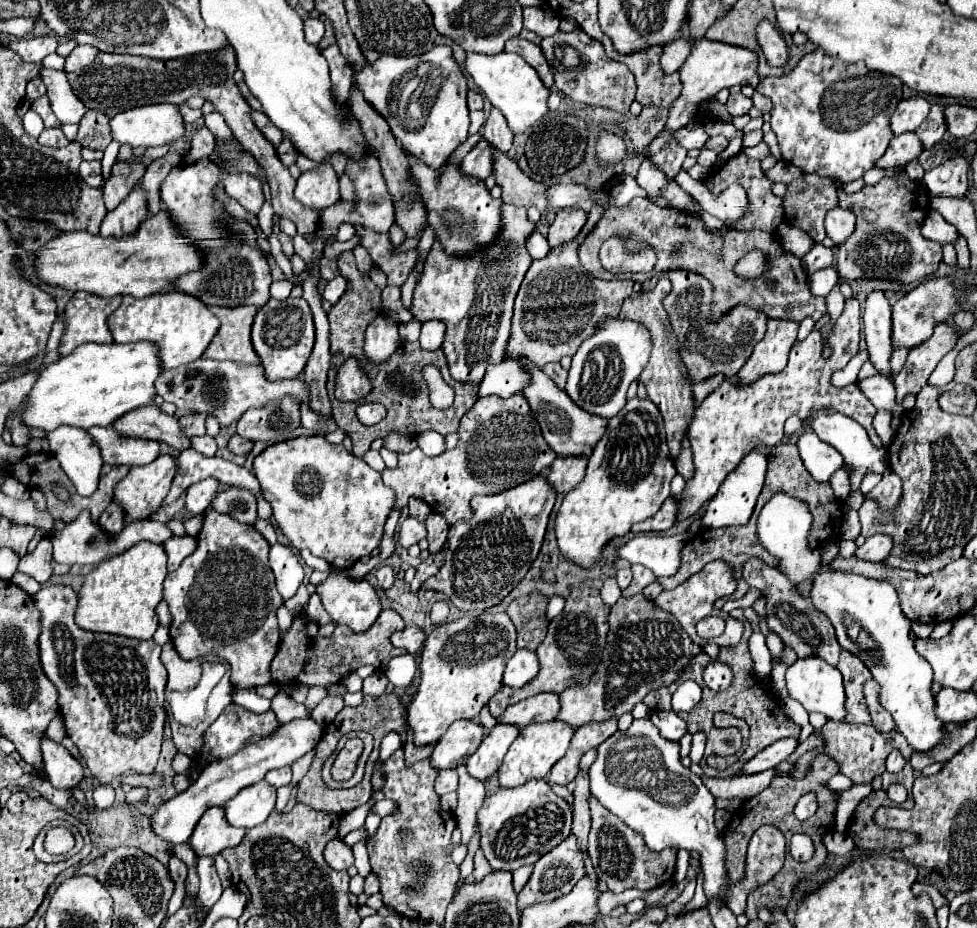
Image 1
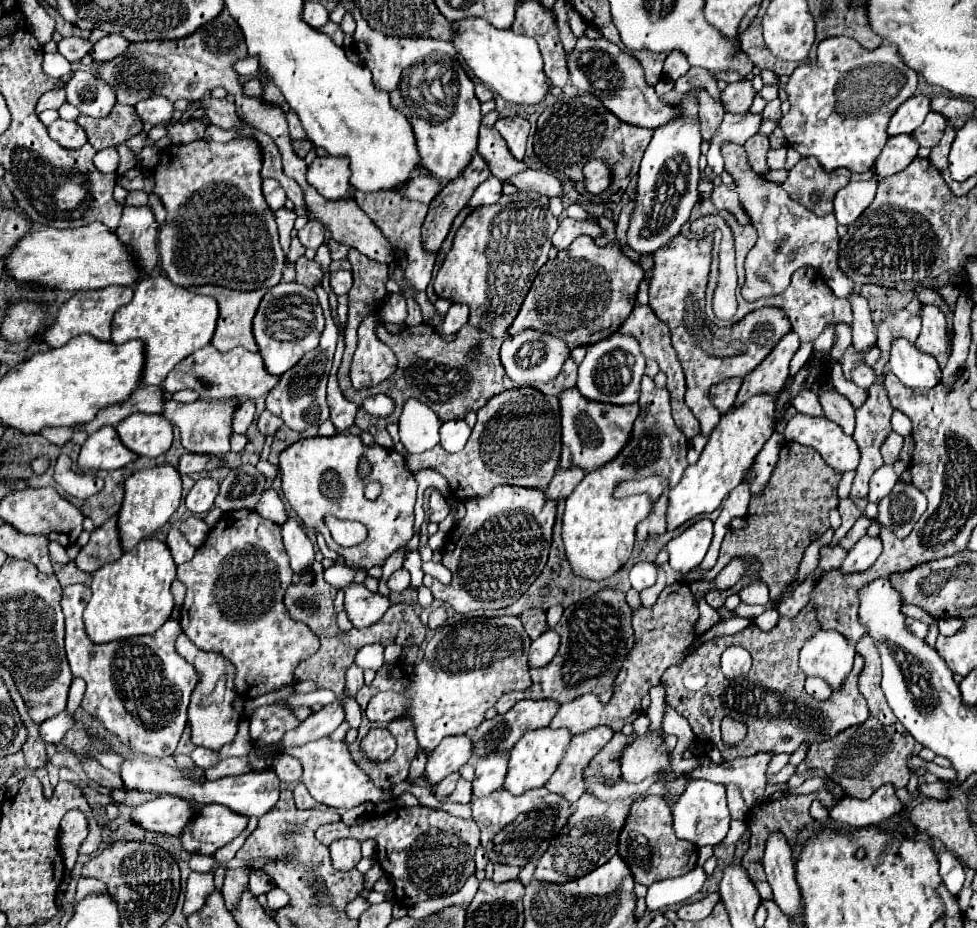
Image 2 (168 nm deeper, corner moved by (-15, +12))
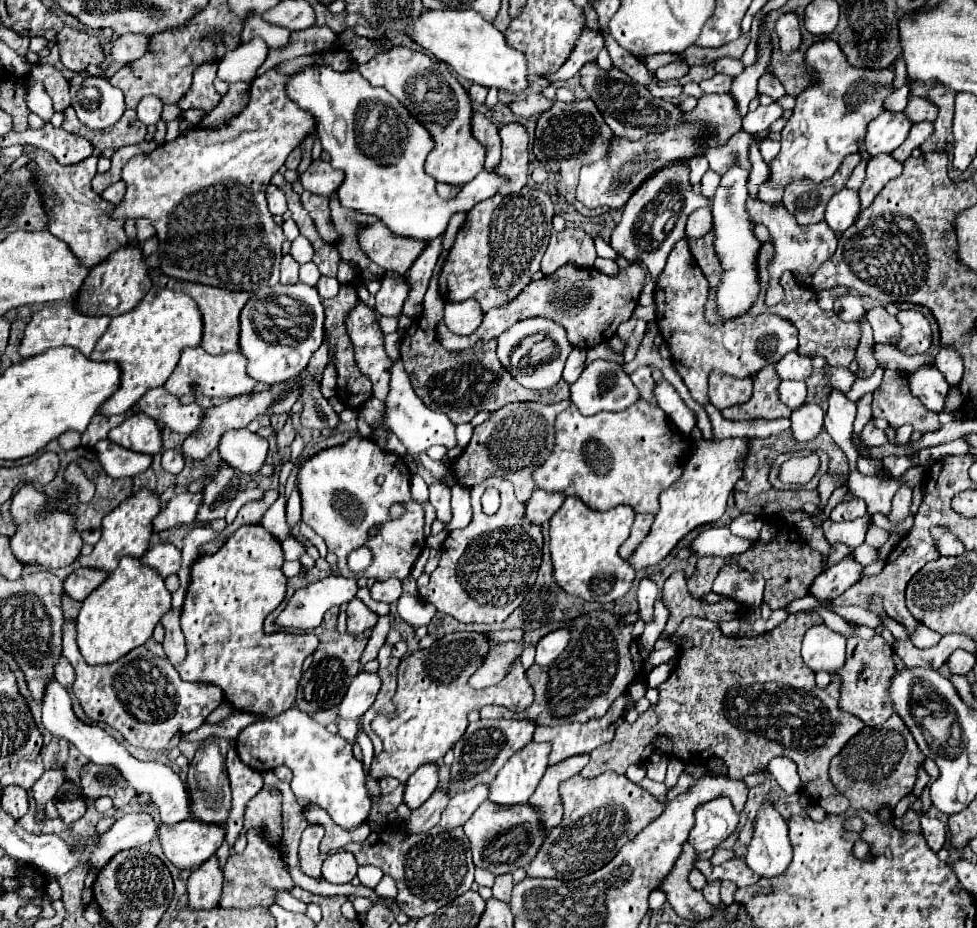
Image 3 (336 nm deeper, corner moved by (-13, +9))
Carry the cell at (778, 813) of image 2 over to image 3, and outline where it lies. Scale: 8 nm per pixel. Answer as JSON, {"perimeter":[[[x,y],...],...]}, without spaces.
{"perimeter":[[[721,882],[721,902],[725,904],[725,906],[731,906],[733,904],[733,894],[735,894],[735,890],[737,890],[737,884],[733,884],[733,882]]]}

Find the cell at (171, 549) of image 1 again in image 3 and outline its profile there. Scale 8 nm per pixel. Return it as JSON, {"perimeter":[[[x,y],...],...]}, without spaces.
{"perimeter":[[[169,542],[157,544],[141,556],[141,564],[147,566],[147,568],[153,568],[161,578],[167,578],[167,576],[171,576],[179,570],[181,552]]]}

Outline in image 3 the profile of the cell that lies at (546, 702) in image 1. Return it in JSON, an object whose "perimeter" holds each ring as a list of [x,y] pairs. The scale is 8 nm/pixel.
{"perimeter":[[[479,720],[467,726],[465,734],[453,746],[455,760],[451,764],[451,778],[447,786],[439,786],[449,796],[465,792],[477,784],[491,784],[503,764],[533,738],[535,726],[529,720]]]}

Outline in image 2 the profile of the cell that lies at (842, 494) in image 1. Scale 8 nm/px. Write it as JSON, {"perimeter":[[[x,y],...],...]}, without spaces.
{"perimeter":[[[845,471],[845,473],[843,473],[843,477],[841,477],[841,481],[839,481],[839,497],[841,497],[841,499],[849,497],[851,485],[853,485],[853,477],[855,477],[855,471]]]}

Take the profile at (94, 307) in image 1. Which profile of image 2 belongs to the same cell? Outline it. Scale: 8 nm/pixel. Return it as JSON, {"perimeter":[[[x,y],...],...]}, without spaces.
{"perimeter":[[[113,285],[113,287],[105,287],[105,289],[95,289],[95,291],[77,291],[69,301],[65,301],[59,309],[59,315],[55,319],[55,323],[51,323],[45,331],[45,341],[51,347],[63,347],[67,341],[71,341],[77,335],[93,335],[99,341],[109,341],[111,339],[111,321],[113,315],[119,307],[127,305],[133,297],[133,287],[121,287],[121,285]]]}

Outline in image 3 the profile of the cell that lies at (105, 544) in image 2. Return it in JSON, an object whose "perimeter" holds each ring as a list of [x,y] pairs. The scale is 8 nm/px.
{"perimeter":[[[79,568],[73,570],[67,580],[65,580],[65,594],[71,600],[85,600],[103,580],[107,578],[107,572],[101,570],[91,570],[91,568]]]}

